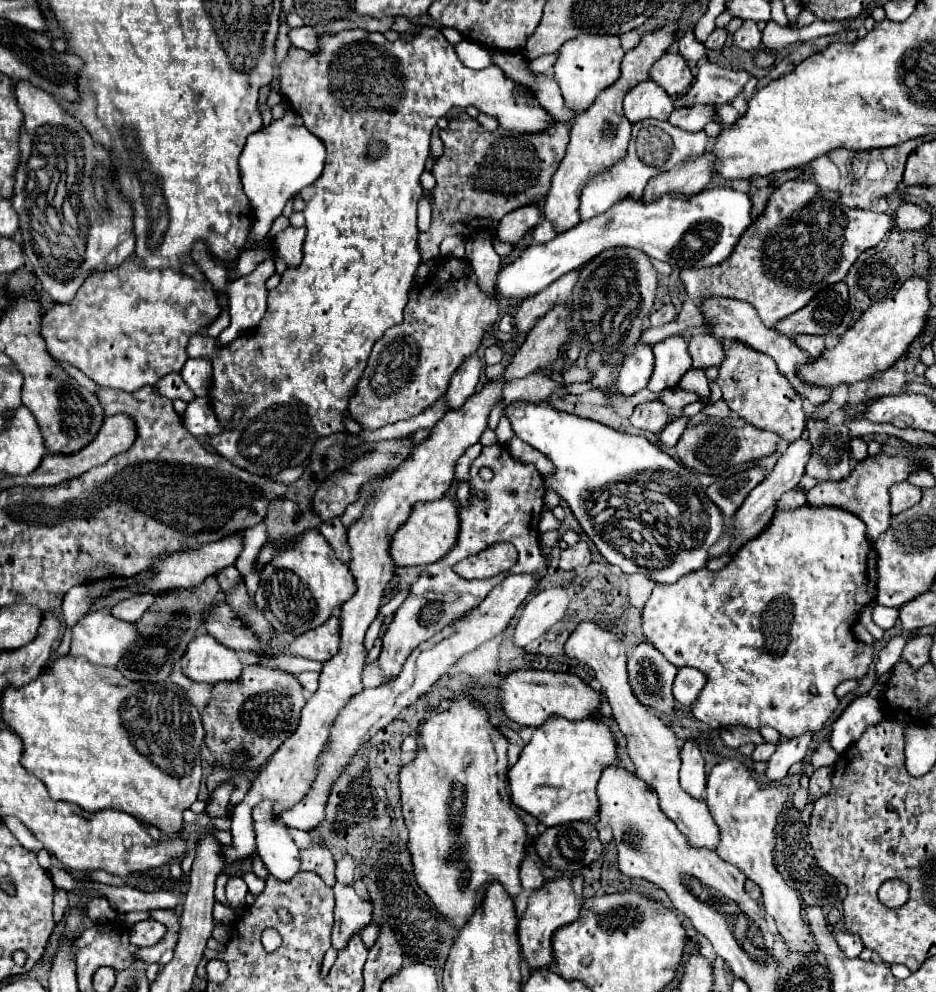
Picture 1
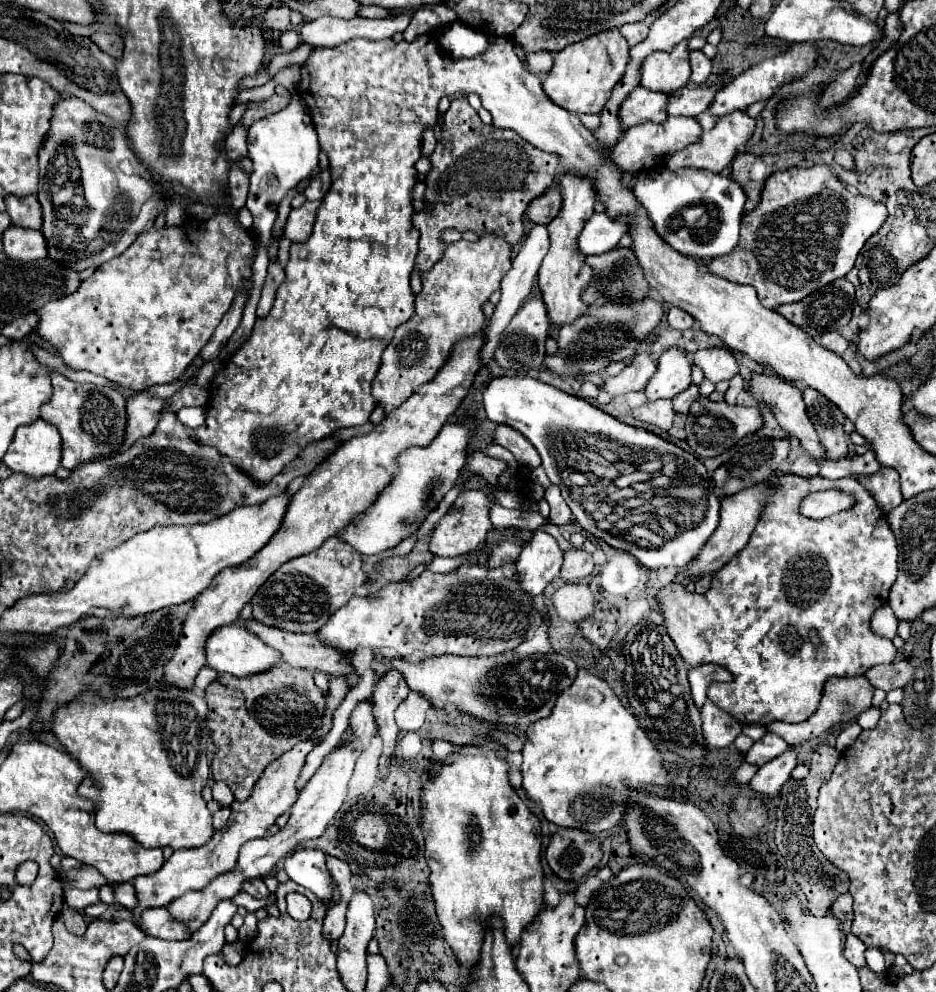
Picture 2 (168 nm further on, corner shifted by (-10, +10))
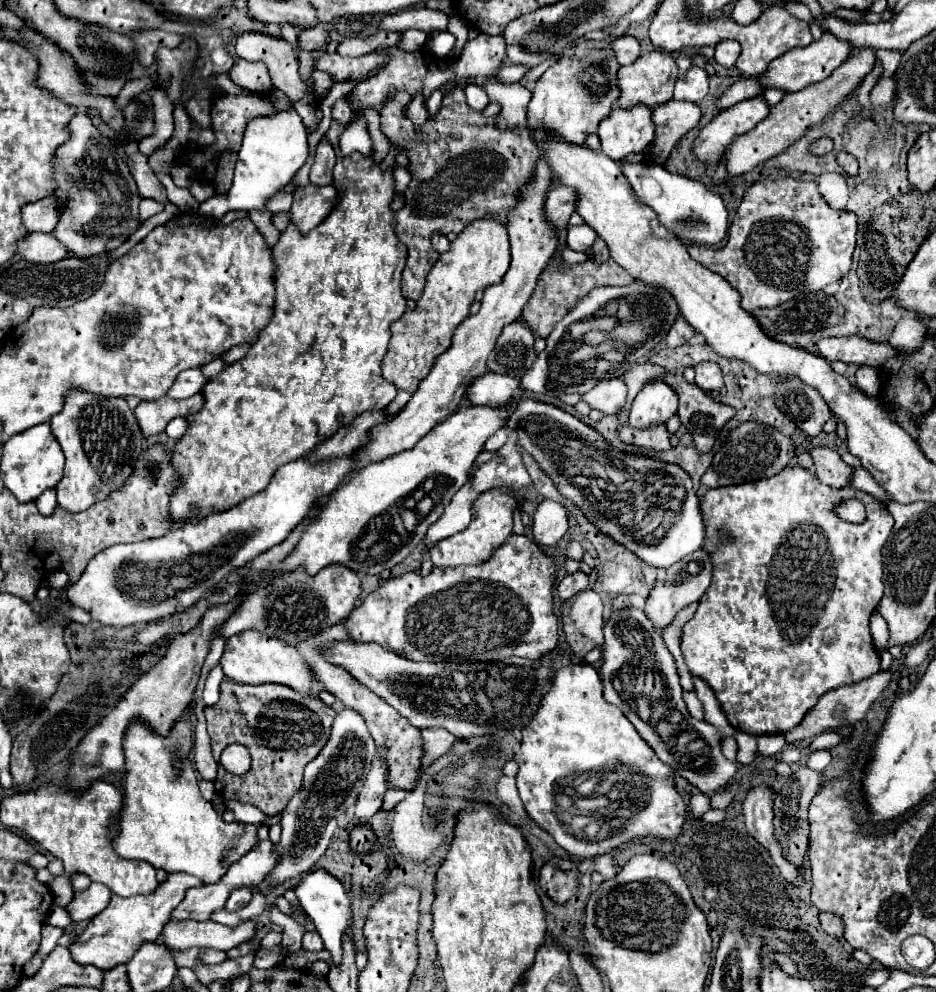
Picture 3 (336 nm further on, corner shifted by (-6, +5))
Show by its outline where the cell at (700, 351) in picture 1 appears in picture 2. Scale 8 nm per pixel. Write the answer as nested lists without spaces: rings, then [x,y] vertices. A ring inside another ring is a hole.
[[[712,347],[712,349],[700,349],[692,355],[694,363],[704,371],[704,377],[712,383],[718,381],[730,381],[734,375],[738,375],[738,363],[734,359],[734,353],[726,347]]]

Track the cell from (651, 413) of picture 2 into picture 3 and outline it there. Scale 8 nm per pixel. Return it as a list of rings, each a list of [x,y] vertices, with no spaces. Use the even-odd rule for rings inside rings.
[[[624,426],[618,432],[618,438],[624,444],[636,444],[640,448],[650,450],[670,450],[670,434],[666,428],[646,428],[640,432],[632,432],[632,428]]]

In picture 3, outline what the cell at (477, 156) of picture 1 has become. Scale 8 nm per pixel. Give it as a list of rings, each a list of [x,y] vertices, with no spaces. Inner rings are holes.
[[[454,86],[444,94],[442,108],[426,120],[426,124],[416,126],[406,118],[406,104],[412,100],[408,92],[396,92],[392,100],[388,100],[380,110],[380,130],[388,136],[390,142],[400,146],[408,156],[408,170],[412,174],[412,182],[408,184],[408,190],[404,190],[404,208],[394,212],[396,220],[396,236],[398,240],[408,248],[408,260],[402,274],[402,294],[410,300],[420,300],[426,276],[436,262],[438,252],[432,248],[432,234],[448,234],[448,232],[462,232],[472,220],[494,216],[506,222],[506,214],[516,204],[516,192],[522,184],[528,182],[532,166],[538,158],[538,150],[534,142],[528,136],[528,130],[516,128],[512,130],[496,130],[492,122],[488,122],[482,112],[472,110],[464,100],[464,88]]]

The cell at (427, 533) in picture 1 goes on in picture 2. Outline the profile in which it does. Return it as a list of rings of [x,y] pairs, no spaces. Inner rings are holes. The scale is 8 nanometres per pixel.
[[[462,491],[456,505],[460,505],[460,509],[450,509],[432,529],[430,535],[430,553],[436,557],[458,557],[458,555],[466,555],[470,551],[474,551],[478,545],[482,545],[482,541],[486,539],[488,531],[490,531],[490,515],[488,515],[488,505],[490,505],[490,497],[484,491]]]

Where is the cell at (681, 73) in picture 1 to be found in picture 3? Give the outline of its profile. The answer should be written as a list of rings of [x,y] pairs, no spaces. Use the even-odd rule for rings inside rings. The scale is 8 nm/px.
[[[648,52],[642,54],[634,64],[622,66],[618,70],[618,88],[620,88],[620,98],[618,106],[628,110],[634,108],[636,104],[646,104],[648,108],[654,108],[658,104],[664,104],[672,100],[674,92],[674,82],[676,82],[676,62],[668,52]]]

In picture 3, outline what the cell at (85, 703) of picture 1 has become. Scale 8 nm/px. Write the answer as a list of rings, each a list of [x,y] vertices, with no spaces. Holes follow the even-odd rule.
[[[180,718],[170,736],[156,736],[146,724],[132,722],[124,738],[126,800],[118,818],[118,836],[114,840],[116,852],[126,860],[144,860],[166,874],[186,872],[202,880],[202,884],[216,884],[230,864],[238,862],[256,844],[256,824],[234,820],[226,824],[222,816],[202,798],[198,778],[192,762],[192,728],[186,718]]]

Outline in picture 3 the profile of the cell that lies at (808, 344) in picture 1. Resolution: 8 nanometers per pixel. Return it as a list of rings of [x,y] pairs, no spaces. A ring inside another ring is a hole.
[[[836,336],[822,338],[818,344],[820,356],[828,362],[842,360],[846,364],[868,364],[872,368],[880,368],[884,360],[896,354],[896,348],[890,344],[876,344],[872,340],[864,340],[860,336]]]

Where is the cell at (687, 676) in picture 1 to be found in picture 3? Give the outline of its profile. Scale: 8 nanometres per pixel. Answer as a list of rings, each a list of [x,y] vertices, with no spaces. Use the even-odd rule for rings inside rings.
[[[684,692],[684,702],[686,702],[686,708],[688,708],[688,712],[690,712],[692,718],[704,720],[704,708],[702,708],[696,692]]]

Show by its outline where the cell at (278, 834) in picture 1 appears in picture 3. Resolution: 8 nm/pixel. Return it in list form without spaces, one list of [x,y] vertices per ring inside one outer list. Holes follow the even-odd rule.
[[[316,870],[316,872],[304,874],[300,886],[296,886],[294,892],[296,892],[302,908],[306,910],[306,914],[316,924],[316,930],[318,930],[322,942],[324,942],[324,948],[332,956],[332,964],[340,966],[340,962],[342,962],[342,940],[344,940],[344,934],[350,928],[350,918],[352,918],[350,898],[348,898],[346,890],[342,888],[342,884],[334,876],[330,876],[324,870]]]

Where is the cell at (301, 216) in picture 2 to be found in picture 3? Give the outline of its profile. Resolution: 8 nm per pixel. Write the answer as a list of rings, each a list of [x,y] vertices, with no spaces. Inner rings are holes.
[[[308,184],[294,192],[292,202],[292,222],[300,228],[300,232],[310,232],[320,220],[324,220],[332,208],[338,204],[338,192],[334,184],[314,186]]]

